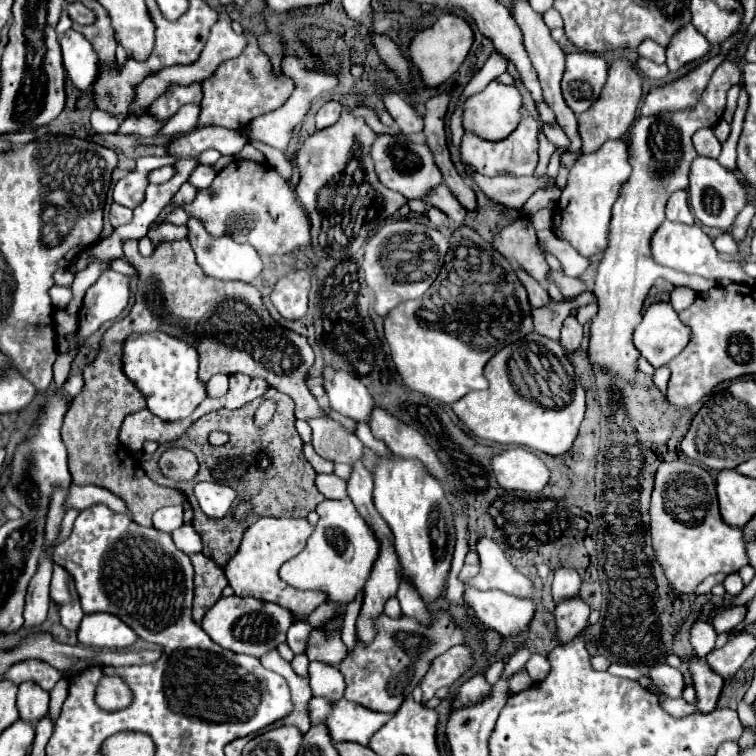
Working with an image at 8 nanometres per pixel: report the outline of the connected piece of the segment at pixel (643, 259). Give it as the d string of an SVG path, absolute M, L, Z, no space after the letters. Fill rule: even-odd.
M726 60L712 74L708 86L704 88L700 100L692 108L684 110L664 110L654 116L640 116L634 122L634 132L630 128L628 140L628 160L632 164L630 178L622 184L620 196L612 208L608 246L604 258L598 266L598 276L594 284L594 294L598 296L598 314L590 328L590 362L604 366L612 376L620 376L626 382L634 378L638 350L632 344L632 332L642 318L642 306L654 280L667 278L674 286L687 286L697 293L704 292L716 285L715 280L662 268L652 262L650 238L656 226L664 222L664 208L670 194L684 190L688 186L688 170L692 158L696 158L692 146L692 134L700 128L712 128L720 122L726 102L726 92L730 86L738 84L742 72L738 64Z

